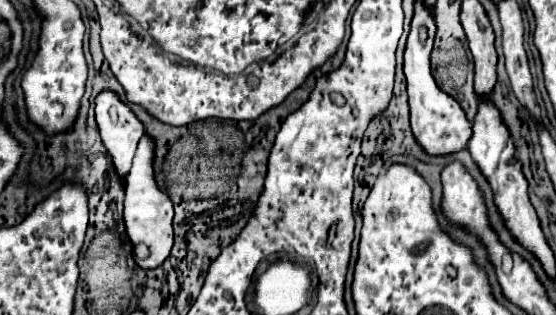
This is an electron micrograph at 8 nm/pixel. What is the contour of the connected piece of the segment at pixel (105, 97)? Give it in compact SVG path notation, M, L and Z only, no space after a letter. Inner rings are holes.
M102 90L94 102L102 142L118 174L126 178L132 166L136 144L144 134L144 124L136 118L128 104L118 98L114 90Z

